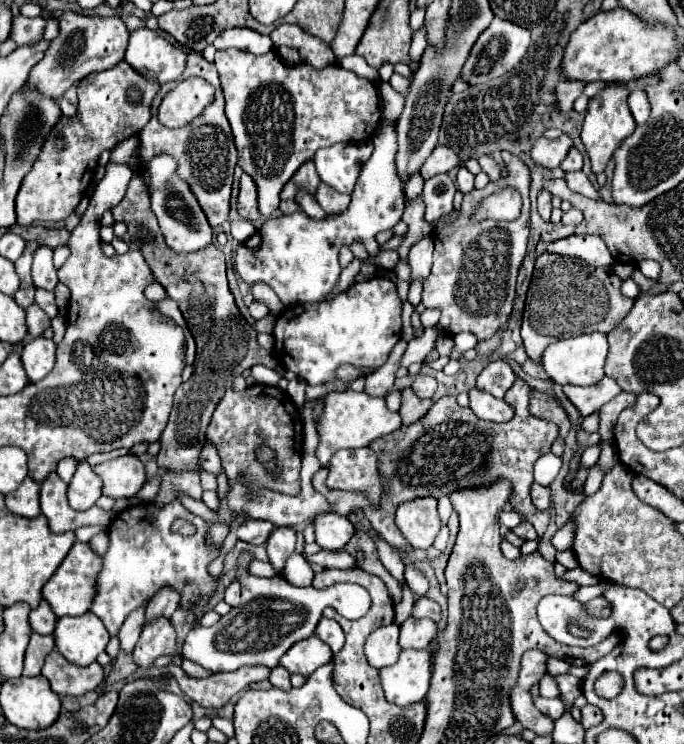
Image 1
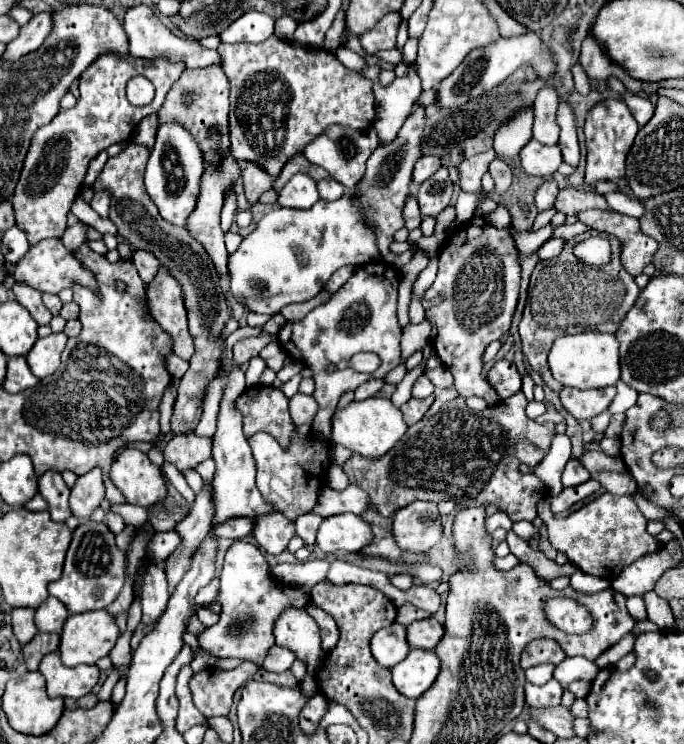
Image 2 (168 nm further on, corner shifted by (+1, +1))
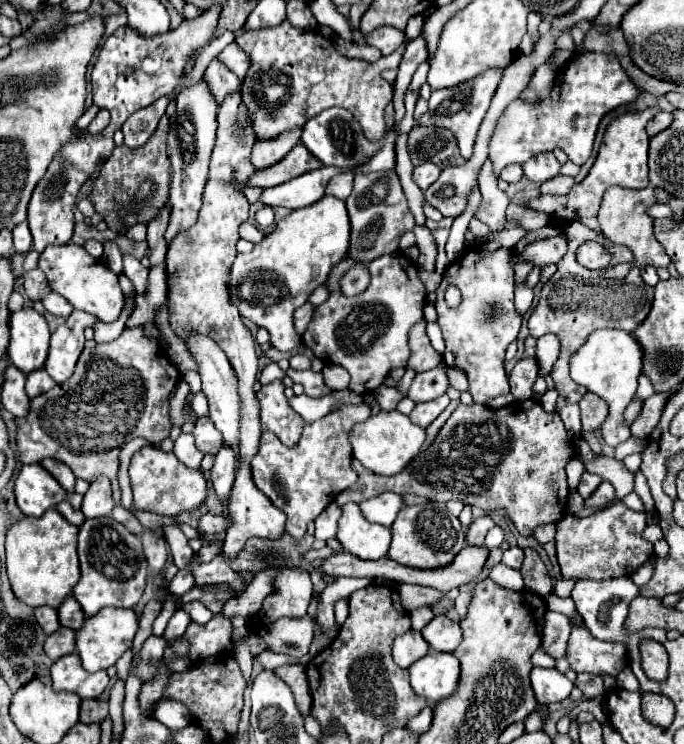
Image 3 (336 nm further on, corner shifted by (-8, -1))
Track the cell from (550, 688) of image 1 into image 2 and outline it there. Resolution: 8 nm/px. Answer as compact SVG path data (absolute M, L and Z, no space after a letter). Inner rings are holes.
M543 663L543 665L537 665L537 667L525 669L525 675L527 675L527 679L529 679L531 683L539 685L539 683L547 683L547 681L553 677L553 669L555 669L555 665Z

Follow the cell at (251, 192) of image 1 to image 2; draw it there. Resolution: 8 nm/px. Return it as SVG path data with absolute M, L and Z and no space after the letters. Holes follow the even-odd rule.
M241 161L239 167L241 167L241 171L243 171L245 195L247 195L247 199L249 199L251 203L255 203L257 197L259 197L263 191L271 189L273 177L271 177L269 173L261 171L261 167L257 167L257 163L245 163L245 161Z

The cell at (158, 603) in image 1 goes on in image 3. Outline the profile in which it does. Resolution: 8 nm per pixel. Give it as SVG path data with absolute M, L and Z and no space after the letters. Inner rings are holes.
M220 449L216 455L216 463L210 471L210 481L216 491L218 501L228 503L234 479L236 479L236 459L230 453L230 449Z

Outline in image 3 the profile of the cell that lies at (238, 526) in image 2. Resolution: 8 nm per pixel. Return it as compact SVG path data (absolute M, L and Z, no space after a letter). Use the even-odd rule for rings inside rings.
M204 515L204 517L200 519L200 527L198 527L198 529L200 529L202 535L212 537L212 535L222 535L222 533L226 533L230 525L232 525L232 521L230 521L226 515Z

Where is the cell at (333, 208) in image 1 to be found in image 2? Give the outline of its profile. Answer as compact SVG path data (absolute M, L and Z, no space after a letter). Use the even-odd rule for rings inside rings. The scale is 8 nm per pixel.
M329 177L321 179L317 183L317 189L319 189L321 199L325 199L325 201L335 201L335 199L343 197L343 193L345 193L345 187L341 187L341 183L337 183L335 179L329 179Z

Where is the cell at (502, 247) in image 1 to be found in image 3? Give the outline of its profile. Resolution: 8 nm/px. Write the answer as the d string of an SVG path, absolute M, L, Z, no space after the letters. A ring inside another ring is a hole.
M500 247L486 255L462 255L454 261L436 289L436 313L438 325L444 335L446 351L444 363L448 367L462 369L470 383L470 393L476 403L484 403L490 397L508 395L508 375L504 371L504 353L520 331L522 315L514 307L514 269L512 249ZM446 285L456 285L462 291L462 303L458 309L448 309L444 303Z

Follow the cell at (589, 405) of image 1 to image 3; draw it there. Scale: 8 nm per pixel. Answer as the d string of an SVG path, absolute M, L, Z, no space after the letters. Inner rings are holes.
M588 391L578 405L582 411L582 429L584 431L594 431L604 423L606 415L608 415L608 405L606 405L606 401L602 401L602 397Z

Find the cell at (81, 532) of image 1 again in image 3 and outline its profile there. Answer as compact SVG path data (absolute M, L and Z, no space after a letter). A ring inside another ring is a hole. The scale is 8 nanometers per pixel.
M40 463L22 465L18 477L14 479L14 495L20 511L32 517L40 517L46 509L64 499L79 510L83 500L83 496L74 491L66 493Z

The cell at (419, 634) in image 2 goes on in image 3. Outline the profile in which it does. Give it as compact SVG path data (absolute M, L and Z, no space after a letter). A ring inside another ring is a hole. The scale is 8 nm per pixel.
M436 615L424 629L422 637L434 651L454 651L462 641L462 629L446 615Z

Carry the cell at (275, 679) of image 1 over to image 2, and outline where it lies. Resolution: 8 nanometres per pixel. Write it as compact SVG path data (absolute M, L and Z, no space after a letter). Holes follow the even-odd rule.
M273 645L273 647L269 649L269 655L267 655L265 661L263 661L263 667L265 667L267 671L281 673L281 671L287 671L293 661L295 661L293 651L289 651L287 647L277 647L277 645Z

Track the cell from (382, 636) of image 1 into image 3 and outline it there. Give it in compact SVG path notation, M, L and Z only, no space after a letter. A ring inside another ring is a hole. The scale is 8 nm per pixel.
M406 631L404 635L398 635L394 639L394 645L392 645L392 657L394 657L394 663L400 665L402 669L410 667L414 661L418 661L420 657L424 657L428 653L430 645L424 641L424 637L420 635L420 631Z

